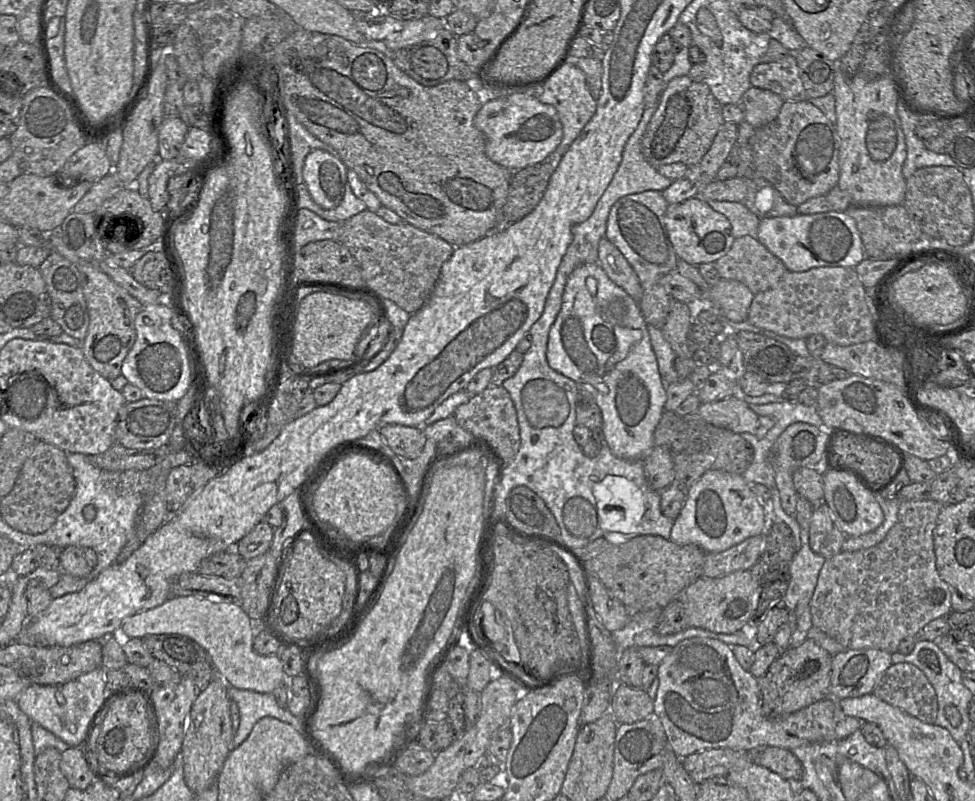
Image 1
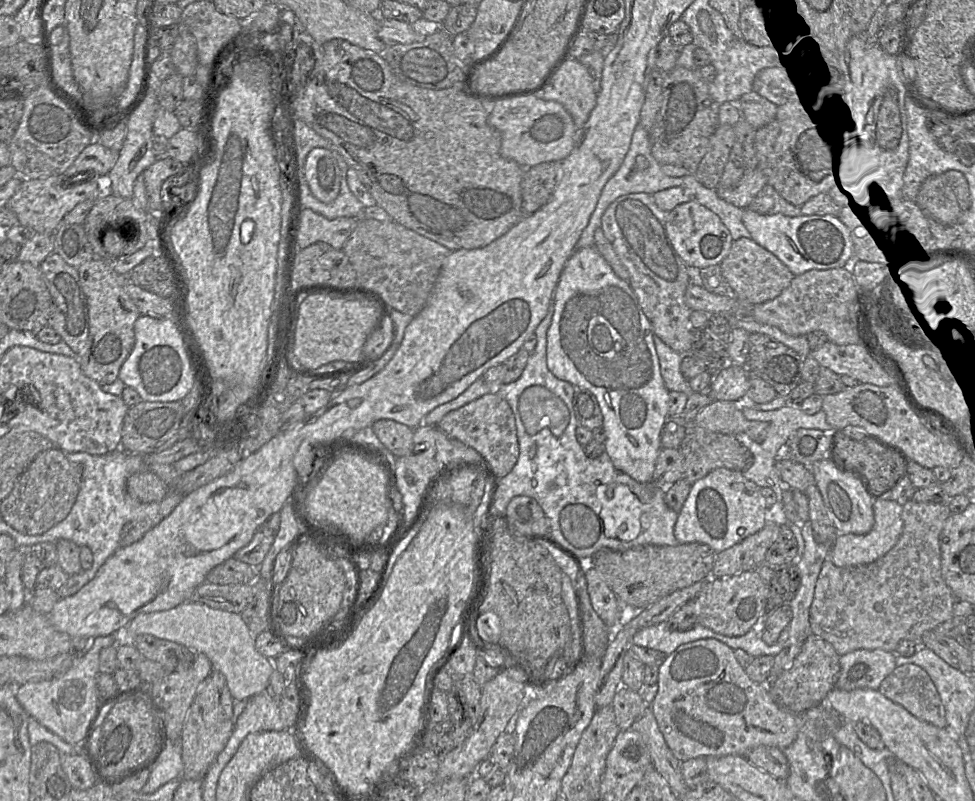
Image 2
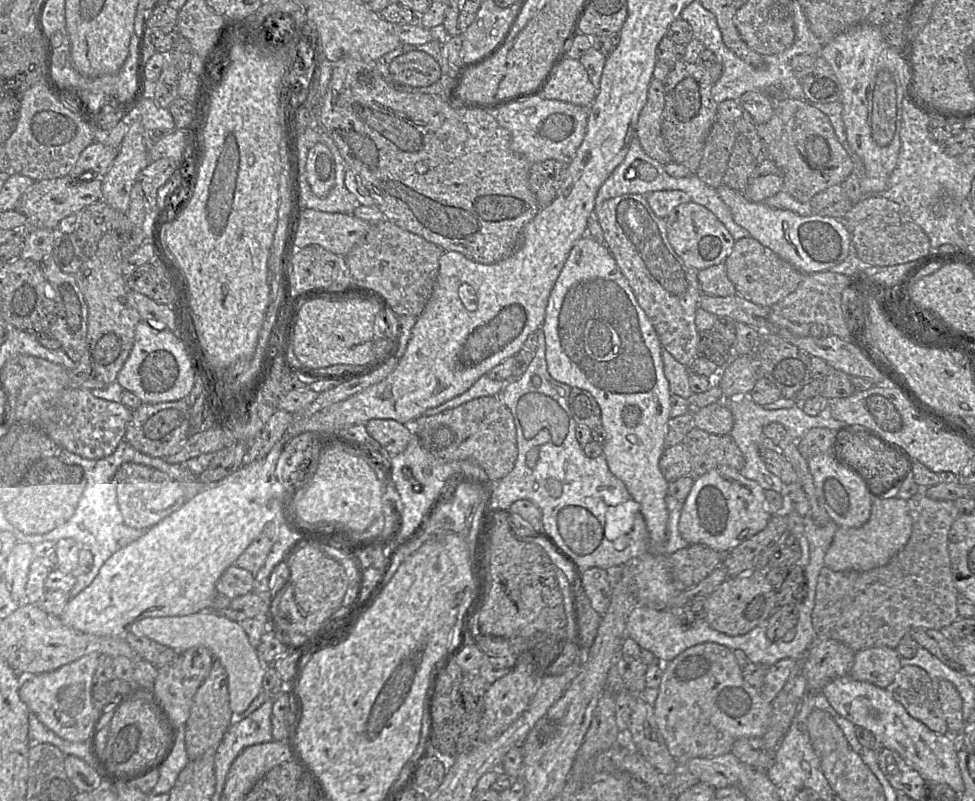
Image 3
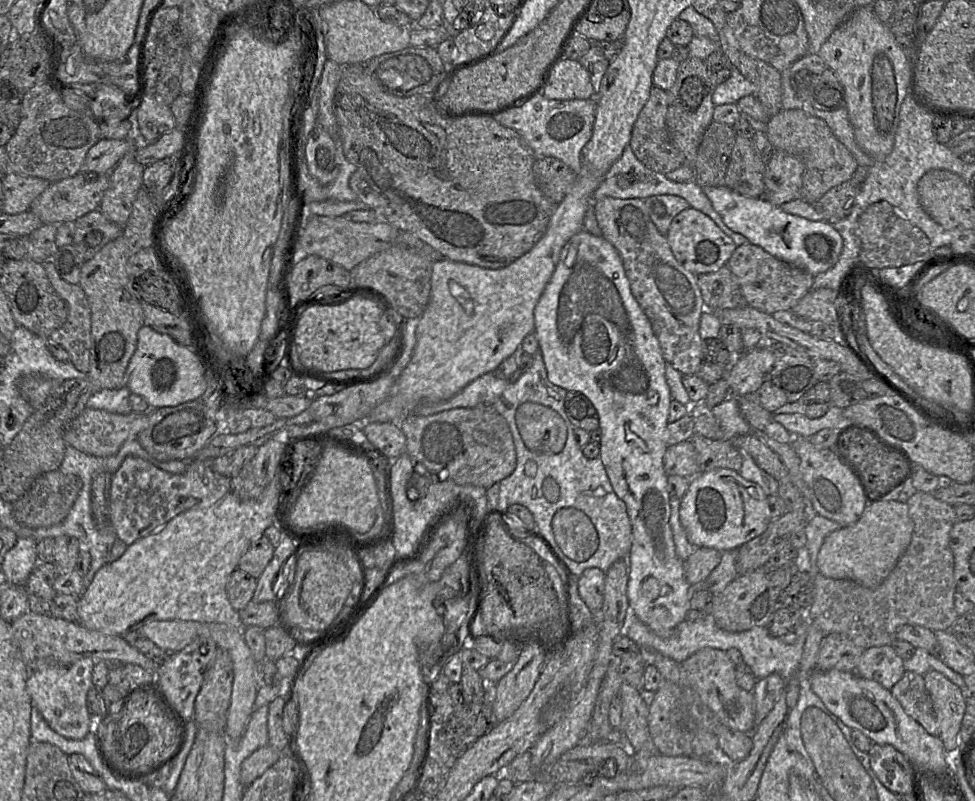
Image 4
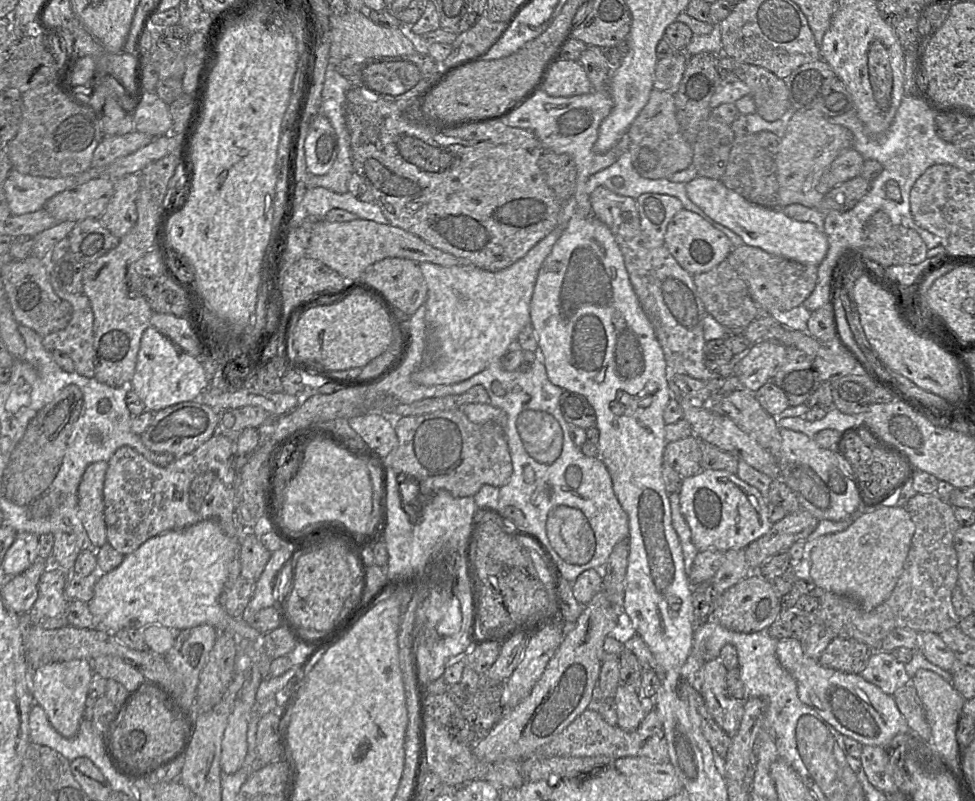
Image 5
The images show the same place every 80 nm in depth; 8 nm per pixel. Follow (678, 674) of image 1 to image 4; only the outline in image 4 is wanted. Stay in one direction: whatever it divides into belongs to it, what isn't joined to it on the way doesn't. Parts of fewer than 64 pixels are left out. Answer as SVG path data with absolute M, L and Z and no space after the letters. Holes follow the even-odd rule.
M703 648L680 663L679 684L663 680L649 706L648 728L652 741L661 755L669 757L688 756L708 761L723 761L724 754L718 746L714 726L719 721L725 727L743 733L755 729L753 695L741 689L735 679L735 665L726 651Z

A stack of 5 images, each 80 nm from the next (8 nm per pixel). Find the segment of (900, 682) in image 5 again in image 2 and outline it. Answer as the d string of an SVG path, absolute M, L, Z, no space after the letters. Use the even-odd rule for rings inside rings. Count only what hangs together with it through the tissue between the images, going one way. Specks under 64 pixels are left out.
M859 649L840 656L840 673L835 687L841 690L878 690L882 681L897 667L896 653L882 649Z

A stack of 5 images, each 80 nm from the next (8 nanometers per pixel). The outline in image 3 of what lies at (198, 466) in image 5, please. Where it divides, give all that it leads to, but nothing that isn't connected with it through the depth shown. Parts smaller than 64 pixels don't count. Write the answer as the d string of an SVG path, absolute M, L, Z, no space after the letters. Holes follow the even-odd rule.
M124 463L117 470L114 481L124 524L131 528L147 530L186 502L184 487L166 473L150 466Z

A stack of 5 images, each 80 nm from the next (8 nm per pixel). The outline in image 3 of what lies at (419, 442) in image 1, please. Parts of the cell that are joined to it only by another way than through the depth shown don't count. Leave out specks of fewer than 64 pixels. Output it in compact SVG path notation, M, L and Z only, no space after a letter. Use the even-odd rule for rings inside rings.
M371 419L365 423L365 427L370 436L390 455L404 451L413 434L411 425L393 419Z

